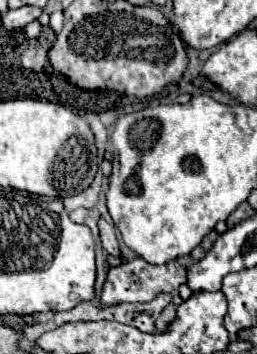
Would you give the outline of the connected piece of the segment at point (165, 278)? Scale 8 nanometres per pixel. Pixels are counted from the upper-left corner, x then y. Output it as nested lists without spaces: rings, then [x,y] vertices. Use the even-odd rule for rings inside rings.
[[[212,230],[190,256],[170,260],[168,264],[162,264],[162,266],[154,266],[154,264],[148,264],[142,258],[134,258],[132,262],[124,262],[116,268],[110,268],[108,280],[106,280],[102,296],[100,296],[100,304],[108,306],[108,304],[118,304],[118,302],[146,302],[146,300],[152,300],[160,292],[178,290],[180,284],[186,284],[186,274],[188,274],[190,266],[196,264],[198,260],[202,260],[202,256],[206,256],[206,252],[214,246],[216,238],[218,238],[218,232]]]

